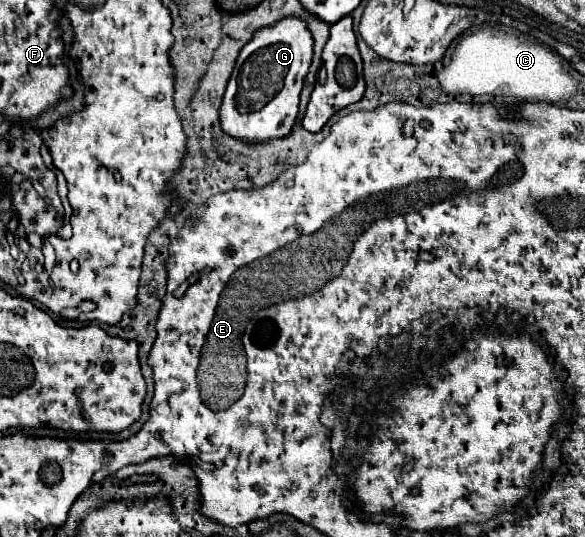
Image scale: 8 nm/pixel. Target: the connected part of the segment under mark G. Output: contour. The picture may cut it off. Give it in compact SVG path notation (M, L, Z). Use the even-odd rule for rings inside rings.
M285 16L283 20L271 24L271 28L261 28L255 32L255 36L241 48L229 78L219 110L221 128L229 136L249 142L287 136L297 118L299 92L309 72L311 58L313 36L307 22L299 20L297 16Z

